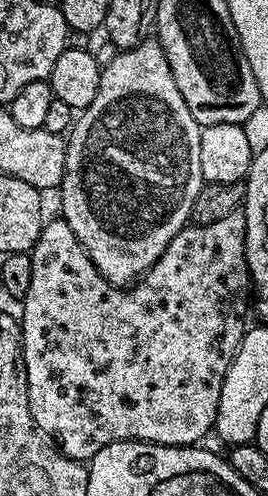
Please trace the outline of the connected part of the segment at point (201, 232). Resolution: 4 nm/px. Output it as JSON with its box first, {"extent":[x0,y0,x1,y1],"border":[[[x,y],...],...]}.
{"extent":[20,208,251,464],"border":[[[239,208],[228,212],[224,220],[216,220],[216,224],[195,226],[187,224],[164,248],[160,260],[152,264],[152,268],[142,275],[141,279],[129,288],[113,286],[92,264],[88,252],[76,240],[76,232],[66,223],[65,218],[55,216],[47,221],[40,232],[40,240],[29,252],[32,260],[32,280],[28,283],[28,292],[20,299],[22,314],[22,347],[24,348],[24,368],[28,380],[28,404],[32,412],[32,420],[38,429],[51,439],[62,453],[72,460],[86,464],[100,452],[100,448],[108,448],[108,444],[117,442],[157,442],[159,446],[193,446],[201,443],[206,433],[215,429],[217,405],[220,402],[221,385],[224,384],[225,373],[237,354],[238,345],[248,329],[248,322],[242,317],[246,314],[246,297],[251,297],[251,280],[248,260],[246,259],[246,212]]]}

